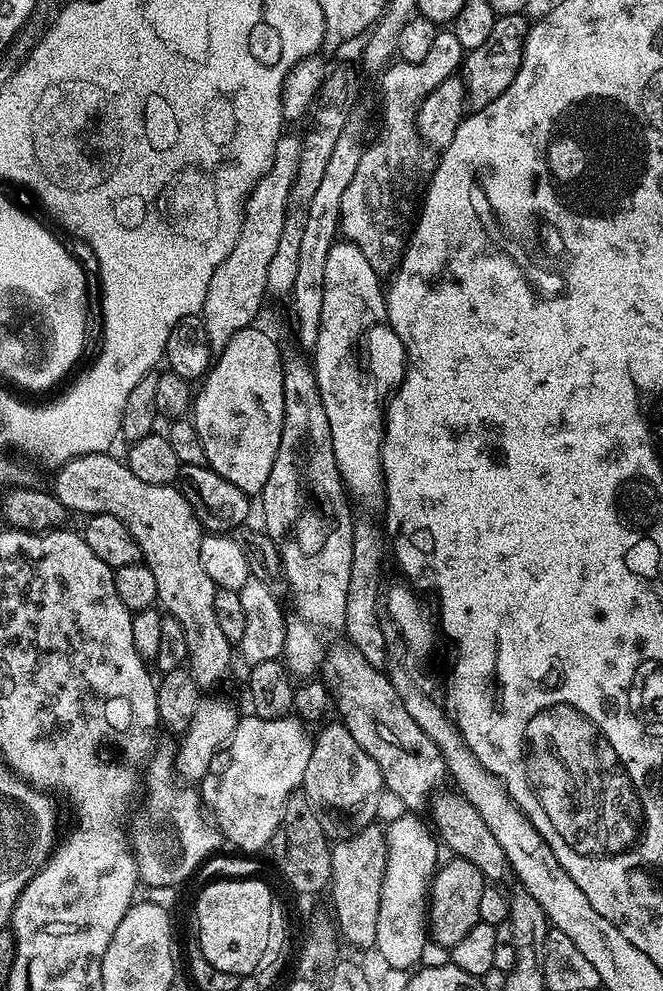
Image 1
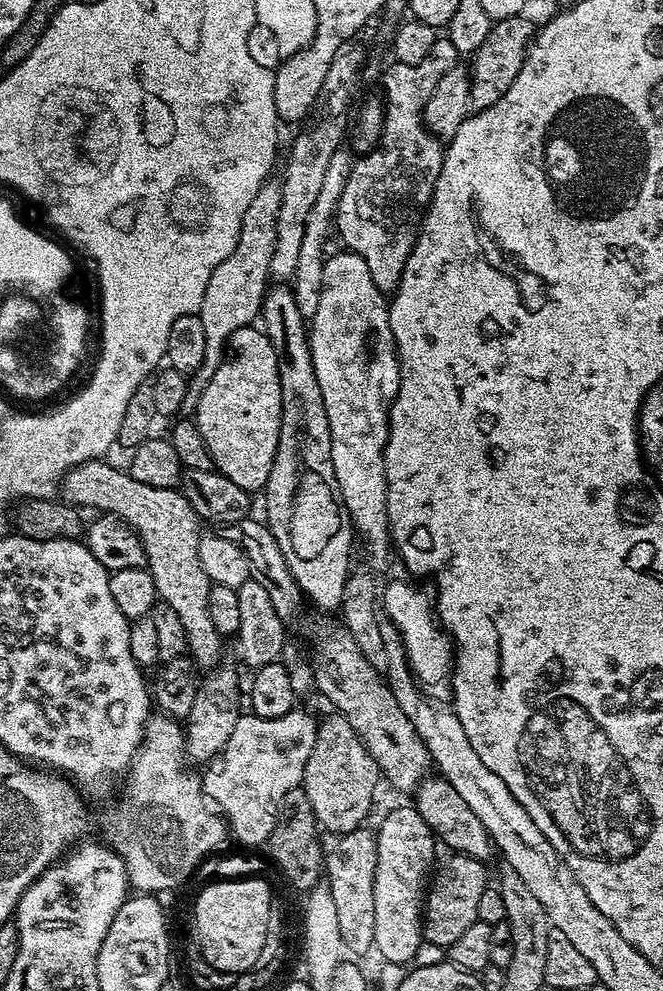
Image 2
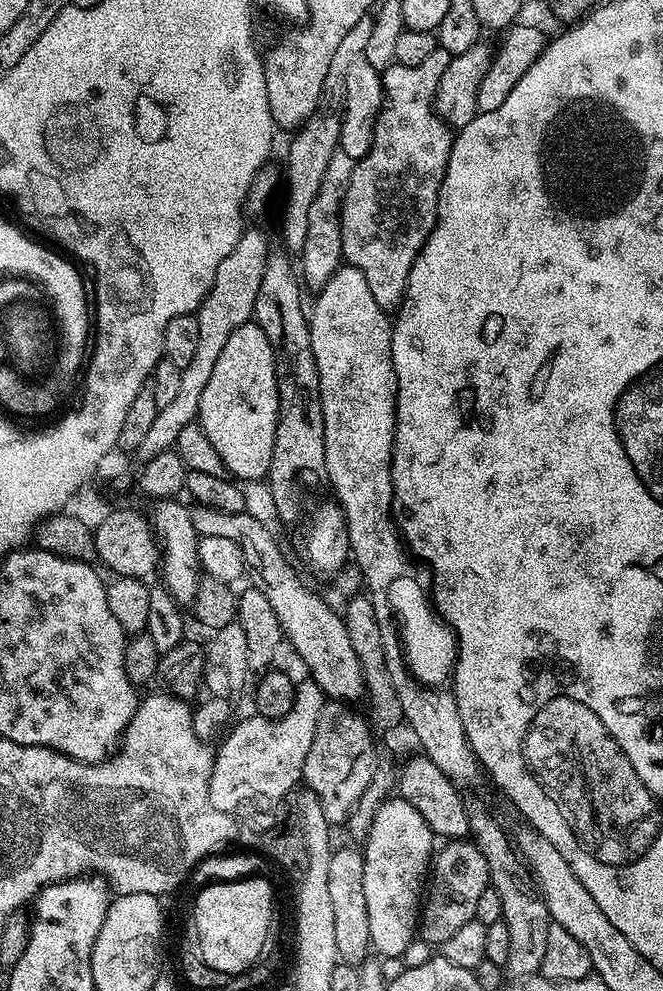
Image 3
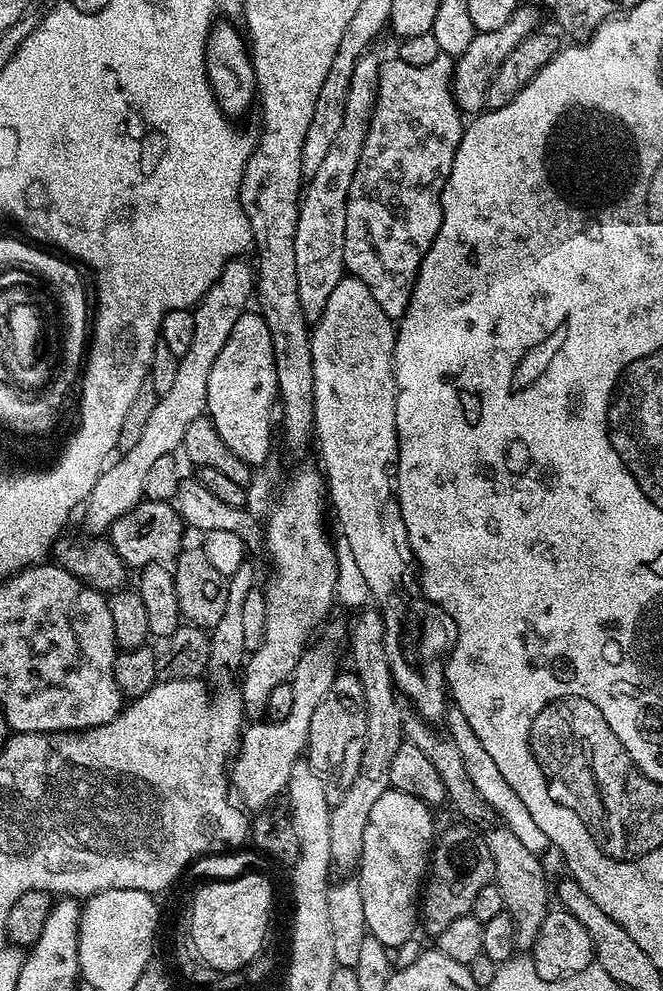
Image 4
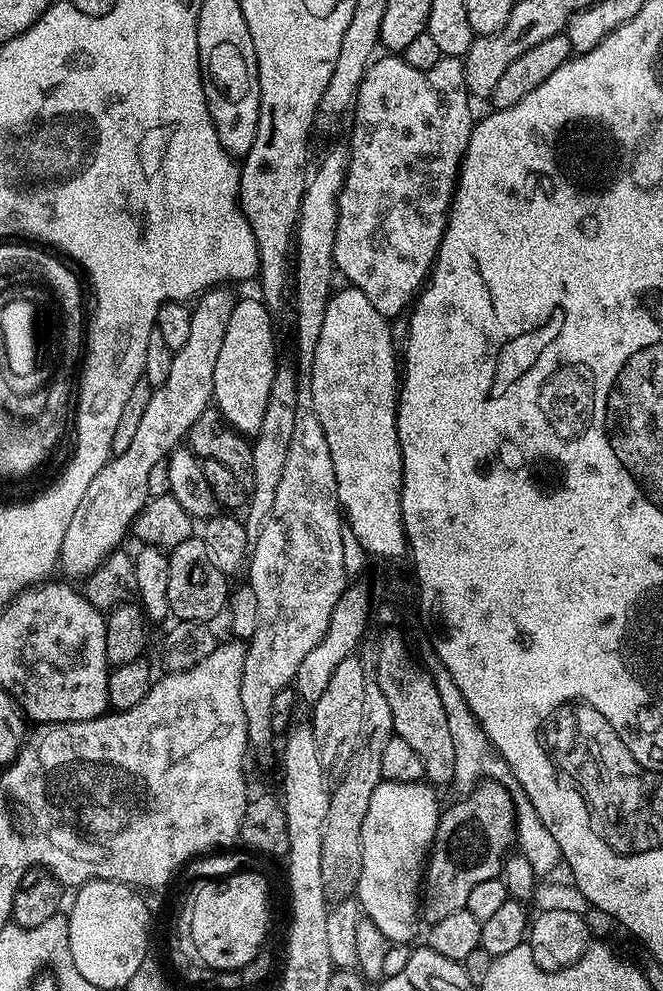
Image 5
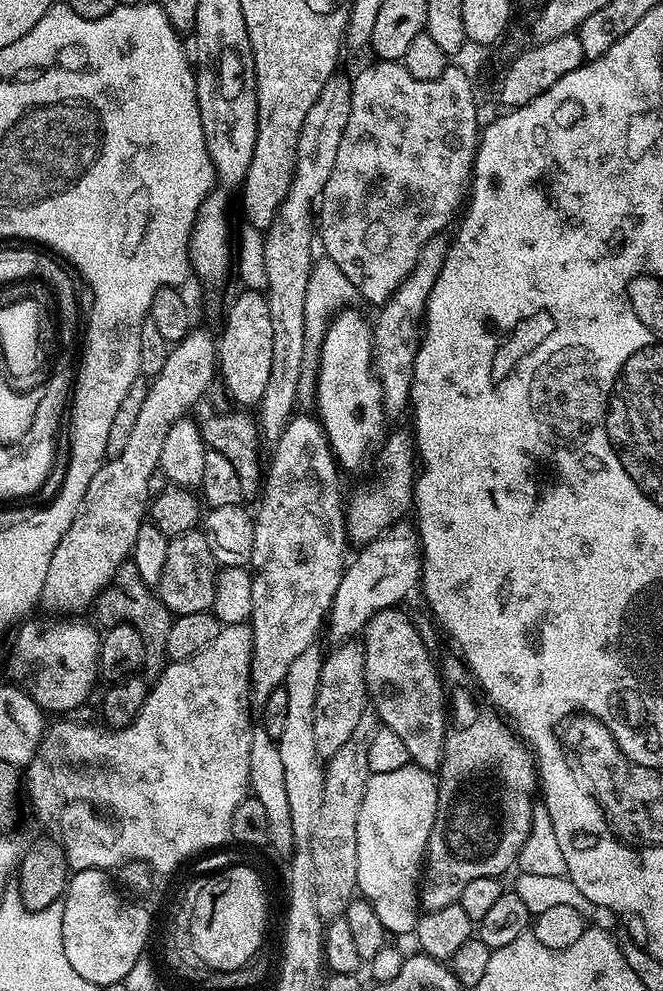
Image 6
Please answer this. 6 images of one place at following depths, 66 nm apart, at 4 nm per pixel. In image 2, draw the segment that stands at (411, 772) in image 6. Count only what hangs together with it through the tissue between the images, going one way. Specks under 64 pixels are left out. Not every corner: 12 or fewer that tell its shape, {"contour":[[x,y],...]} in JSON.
{"contour":[[414,806],[375,829],[374,948],[411,965],[437,837]]}

